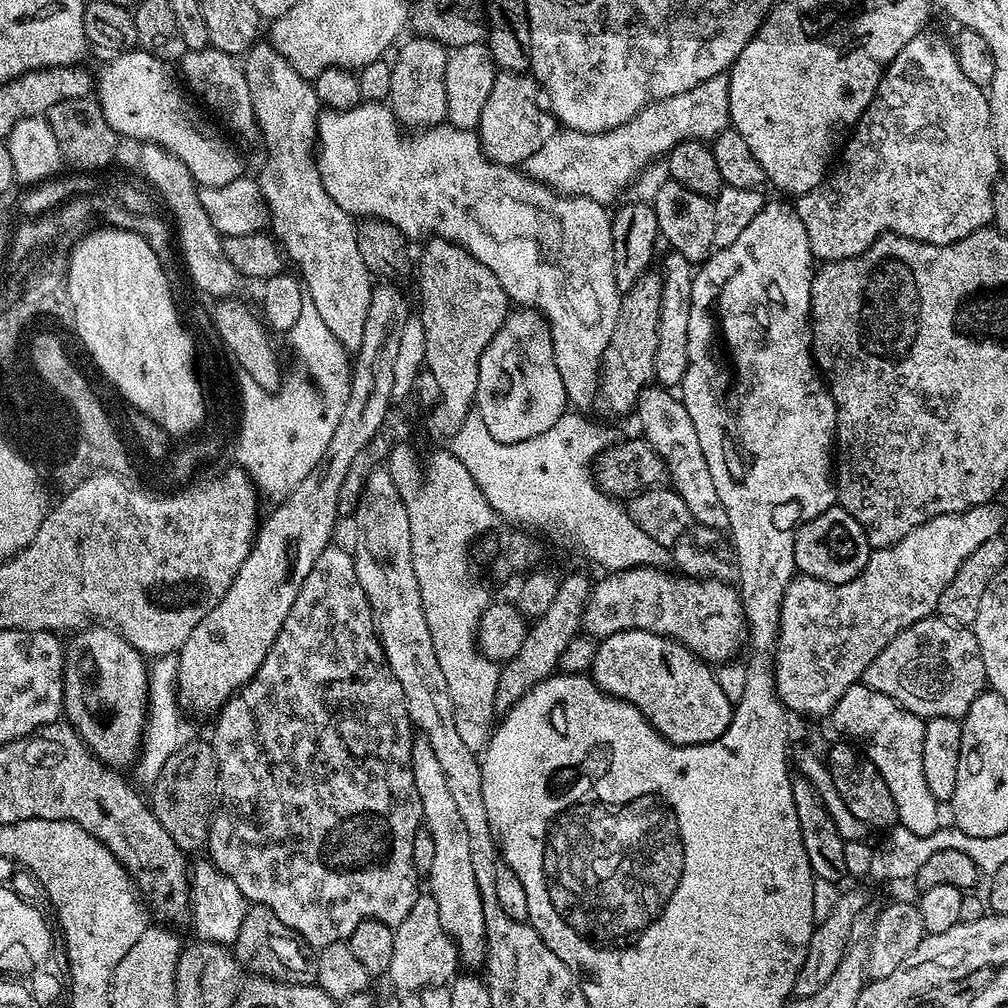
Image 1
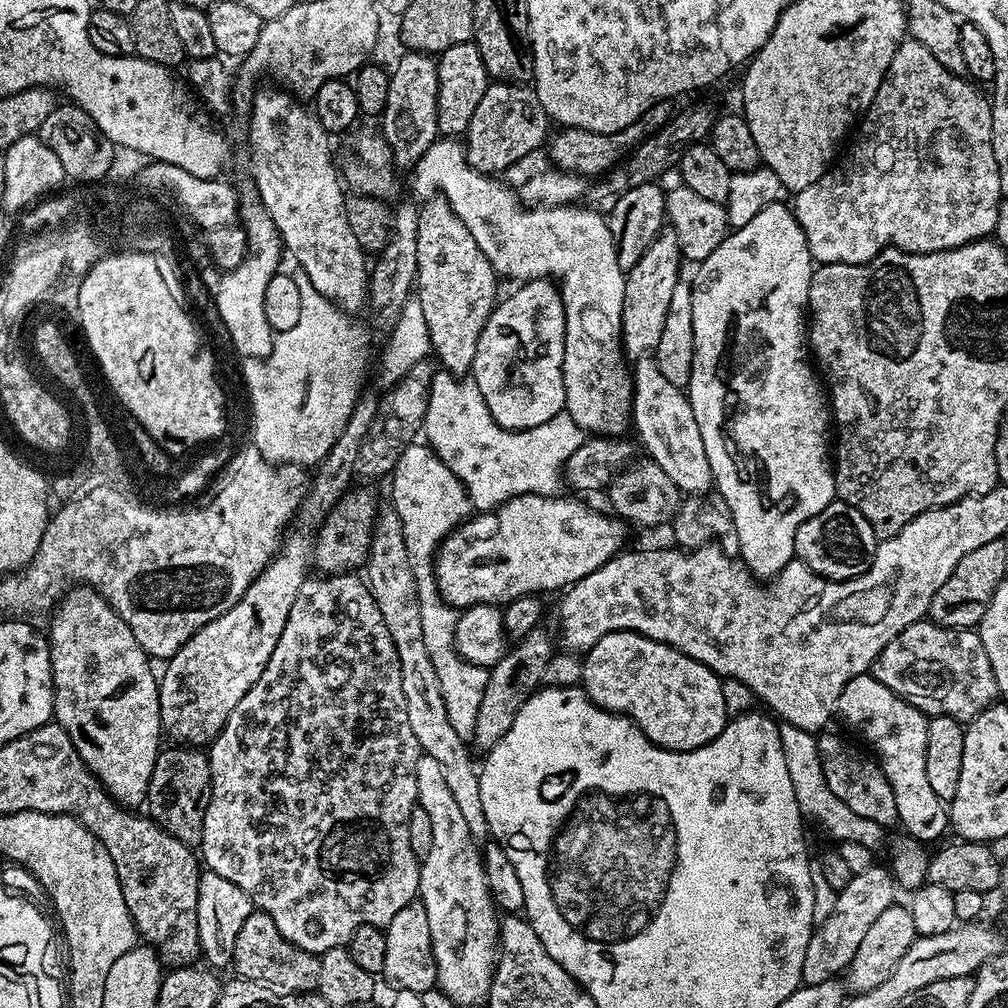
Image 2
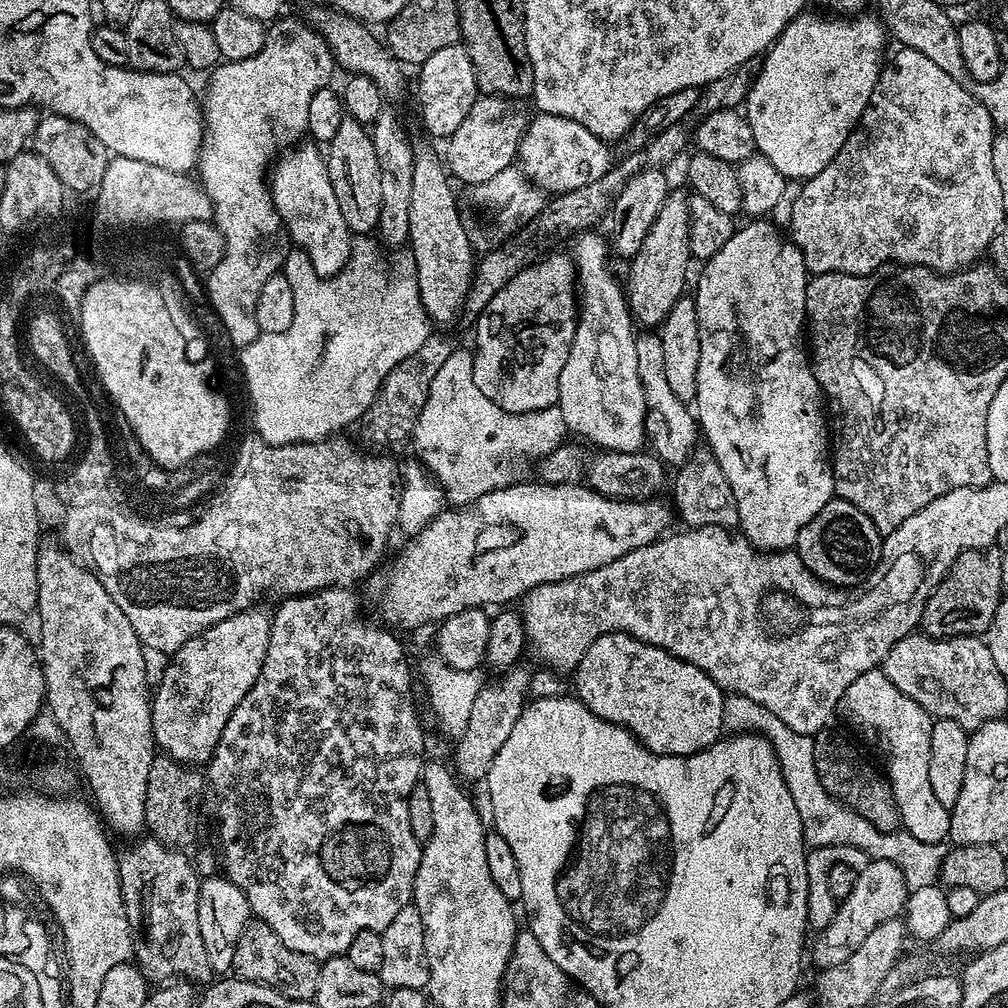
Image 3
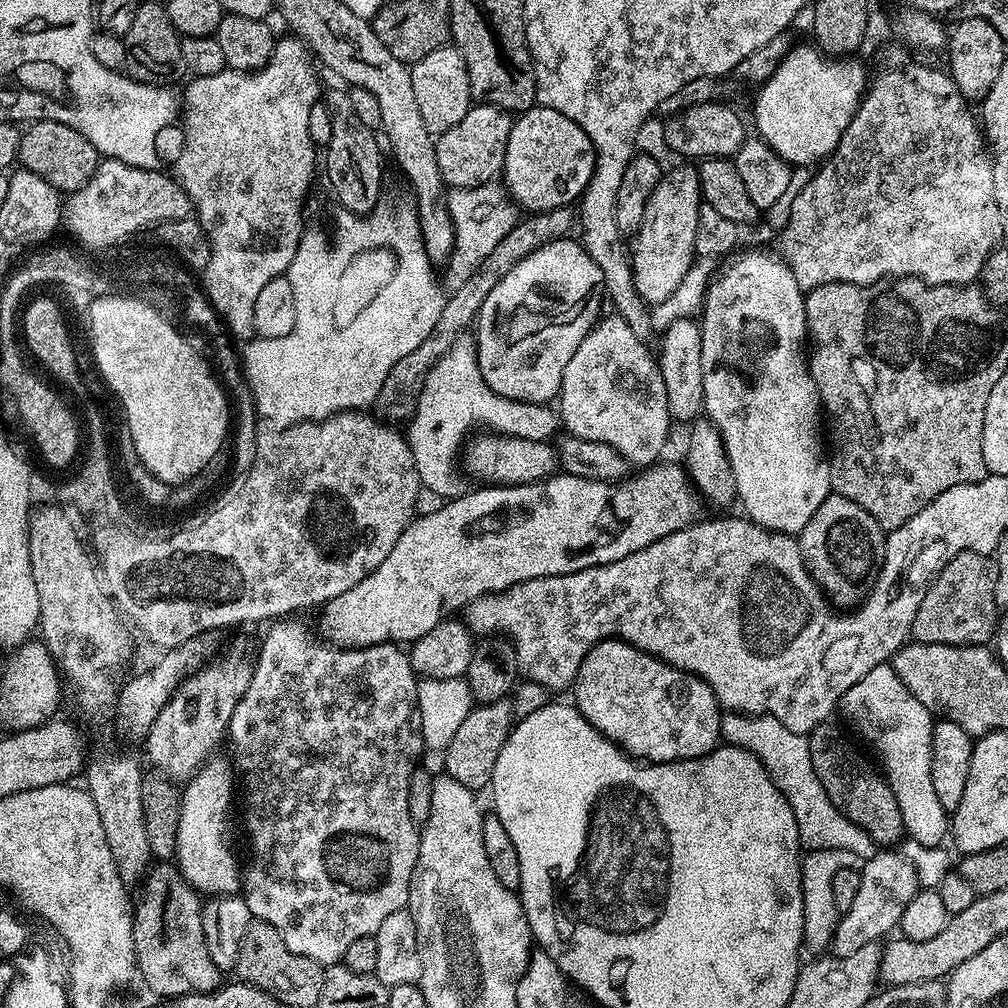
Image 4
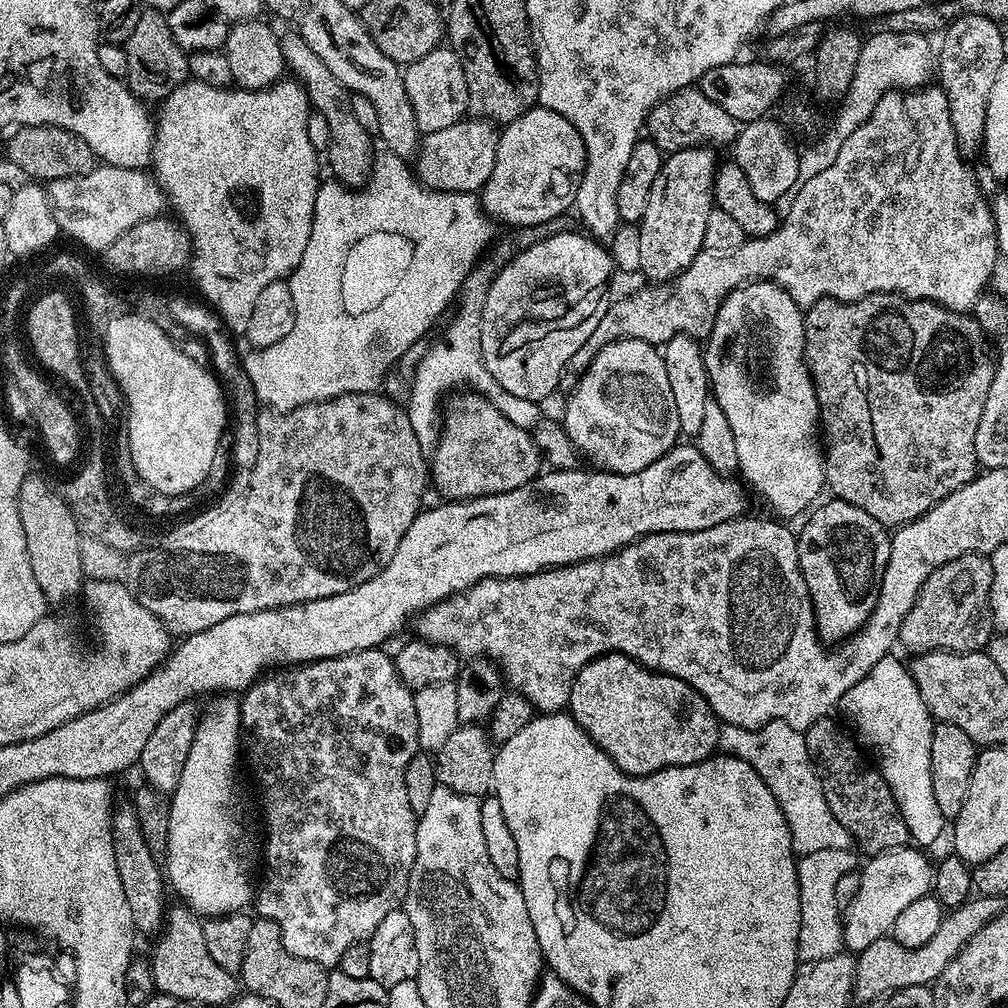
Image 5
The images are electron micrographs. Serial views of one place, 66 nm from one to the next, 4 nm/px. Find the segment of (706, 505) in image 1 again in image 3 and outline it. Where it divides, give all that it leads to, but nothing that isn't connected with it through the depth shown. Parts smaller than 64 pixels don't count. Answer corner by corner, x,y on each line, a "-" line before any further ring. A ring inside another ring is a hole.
644,330
637,335
638,378
642,378
642,390
646,394
646,422
644,432
651,451
665,465
681,466
691,459
698,448
698,421
693,409
670,390
666,379
666,354
662,354
662,338
659,331
-
652,444
652,447
651,447

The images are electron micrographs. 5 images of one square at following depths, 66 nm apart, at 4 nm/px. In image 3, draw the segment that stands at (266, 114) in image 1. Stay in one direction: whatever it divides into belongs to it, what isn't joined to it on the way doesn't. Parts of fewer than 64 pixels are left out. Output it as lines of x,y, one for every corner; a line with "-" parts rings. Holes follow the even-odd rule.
312,142
301,143
285,152
288,153
275,161
270,172
274,206
288,231
289,241
307,254
316,273
325,278
337,276
352,256
354,234
346,226
346,218
342,218
334,186
330,186
325,153

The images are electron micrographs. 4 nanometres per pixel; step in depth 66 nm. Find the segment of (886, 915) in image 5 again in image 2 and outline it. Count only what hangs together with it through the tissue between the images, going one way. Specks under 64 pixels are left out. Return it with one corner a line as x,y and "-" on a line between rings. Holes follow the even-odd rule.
873,866
853,874
846,887
835,893
832,913
812,929
810,946
804,948
802,958
803,983
820,984
823,980
831,980
843,973
854,954
858,954
858,946
862,938
866,938
866,930
870,930
878,914
882,914
882,910
886,910
897,899
896,892
898,885
887,867

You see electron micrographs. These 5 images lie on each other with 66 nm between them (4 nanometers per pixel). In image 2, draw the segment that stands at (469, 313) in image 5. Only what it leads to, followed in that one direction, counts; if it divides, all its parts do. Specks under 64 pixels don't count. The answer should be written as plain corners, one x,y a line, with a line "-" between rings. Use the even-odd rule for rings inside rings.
447,370
437,371
432,379
422,436
427,445
436,452
441,462
461,480
468,492
473,509
480,512
493,511
516,496
557,495
562,488
565,464
574,454
574,450
578,450
586,439
584,429
577,426
567,410
550,418
550,422
542,422
542,426
534,426
521,432
506,430
498,426
498,422
494,422
476,383
471,378
457,378

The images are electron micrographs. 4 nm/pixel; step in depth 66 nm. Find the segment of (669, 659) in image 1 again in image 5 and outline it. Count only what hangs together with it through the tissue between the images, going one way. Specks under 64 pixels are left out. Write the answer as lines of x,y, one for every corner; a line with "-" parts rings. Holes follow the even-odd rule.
605,652
602,656
595,656
593,660
576,675
572,683
572,689
570,690
567,711
570,713
572,719
578,722
578,726
582,726
584,733
587,734
620,769
627,772
629,776
649,776
652,772
657,772
663,768
697,764
698,762
707,760
709,756
713,755
713,753
717,751
720,742
720,724
715,714
712,713
712,707
706,702
706,698
702,698
702,694
698,694
698,690
694,690
689,684
682,682
678,678
667,676
665,672
654,672
651,668
646,668
644,665
639,664
637,660
631,660
629,656
623,656
621,652

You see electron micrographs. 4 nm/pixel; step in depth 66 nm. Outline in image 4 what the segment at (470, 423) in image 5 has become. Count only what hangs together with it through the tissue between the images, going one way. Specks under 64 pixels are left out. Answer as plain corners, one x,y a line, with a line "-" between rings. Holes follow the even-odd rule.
484,430
465,443
462,449
462,468
469,477
472,475
474,479
480,480
476,482
488,486
537,484
557,471
557,451
551,443
542,440
501,436
498,432

